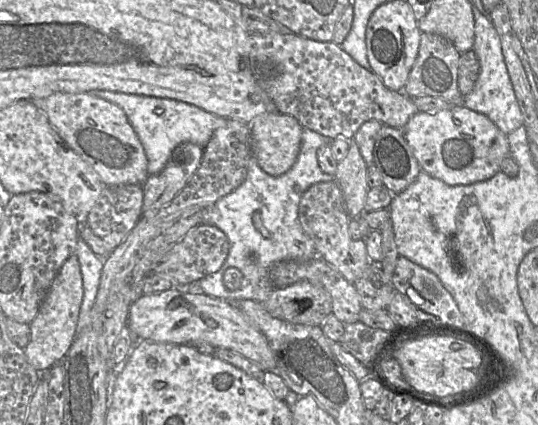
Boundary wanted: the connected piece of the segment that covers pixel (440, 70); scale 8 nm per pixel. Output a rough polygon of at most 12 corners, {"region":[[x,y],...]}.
{"region":[[421,32],[402,92],[462,105],[461,53],[446,38]]}

